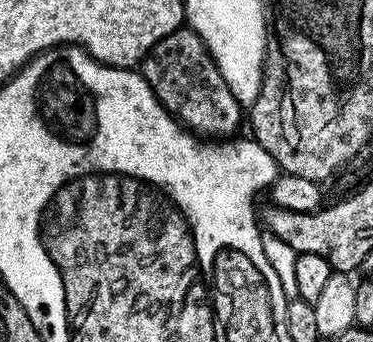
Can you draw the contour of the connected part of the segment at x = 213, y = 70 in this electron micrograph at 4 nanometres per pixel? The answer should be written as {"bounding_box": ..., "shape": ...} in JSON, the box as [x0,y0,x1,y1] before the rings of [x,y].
{"bounding_box":[141,26,244,138],"shape":[[[190,26],[173,30],[169,38],[161,38],[161,42],[157,42],[143,59],[141,75],[164,110],[175,117],[184,128],[194,130],[203,138],[231,138],[238,133],[235,131],[239,128],[239,119],[242,116],[244,119],[244,109],[237,102],[237,98],[233,98],[233,90],[229,90],[225,78],[221,78],[221,70],[217,70],[217,62],[209,54],[205,42]]]}

